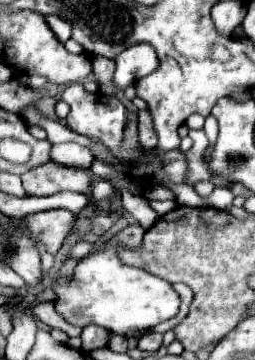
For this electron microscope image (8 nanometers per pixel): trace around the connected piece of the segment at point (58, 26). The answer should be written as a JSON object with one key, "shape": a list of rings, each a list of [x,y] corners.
{"shape":[[[47,16],[45,20],[47,20],[49,28],[53,30],[53,34],[57,36],[57,40],[59,40],[61,44],[65,44],[65,42],[69,40],[69,36],[71,36],[71,24],[65,22],[63,18],[57,18],[57,16]]]}

